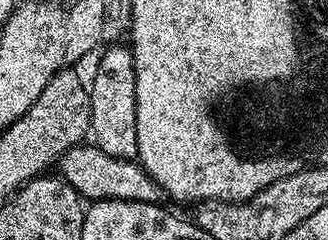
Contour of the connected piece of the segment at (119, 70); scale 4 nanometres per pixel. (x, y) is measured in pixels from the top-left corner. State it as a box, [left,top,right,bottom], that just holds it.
[89,42,137,160]

